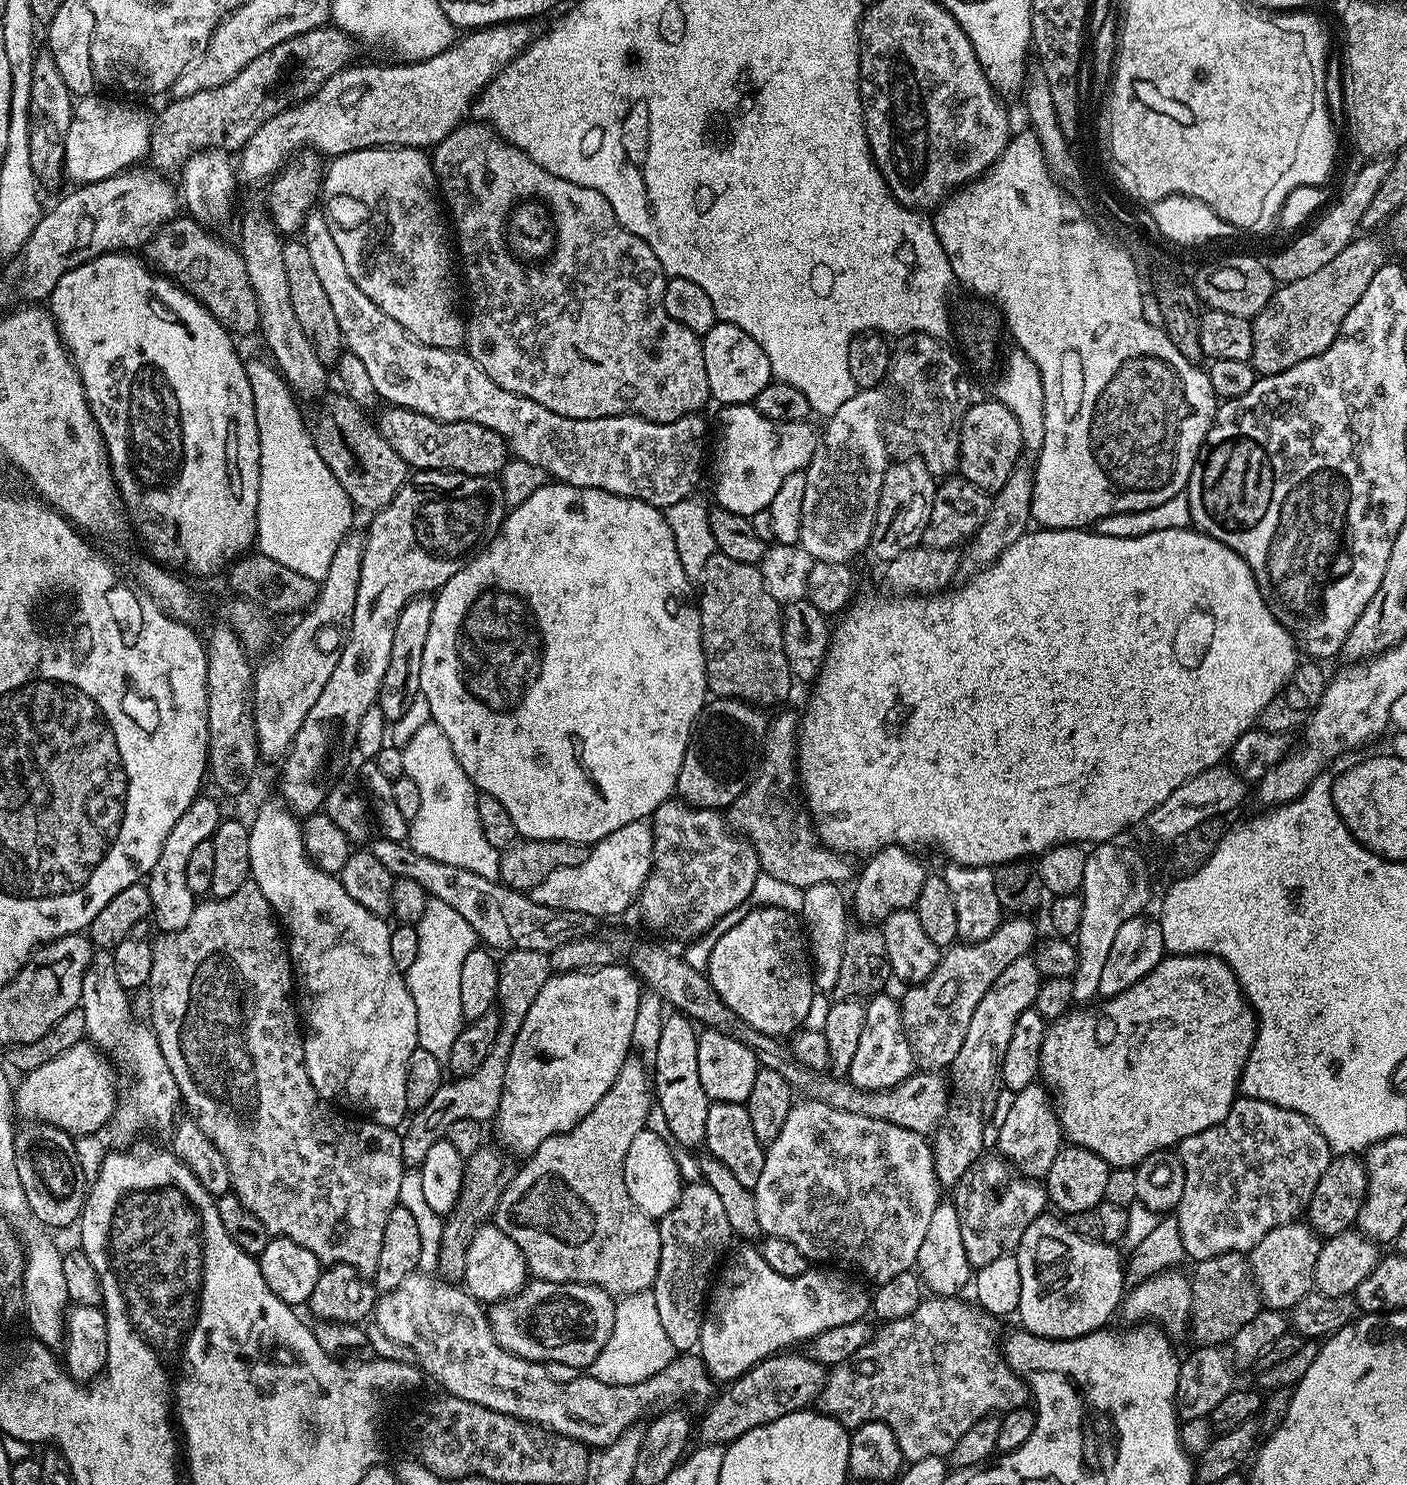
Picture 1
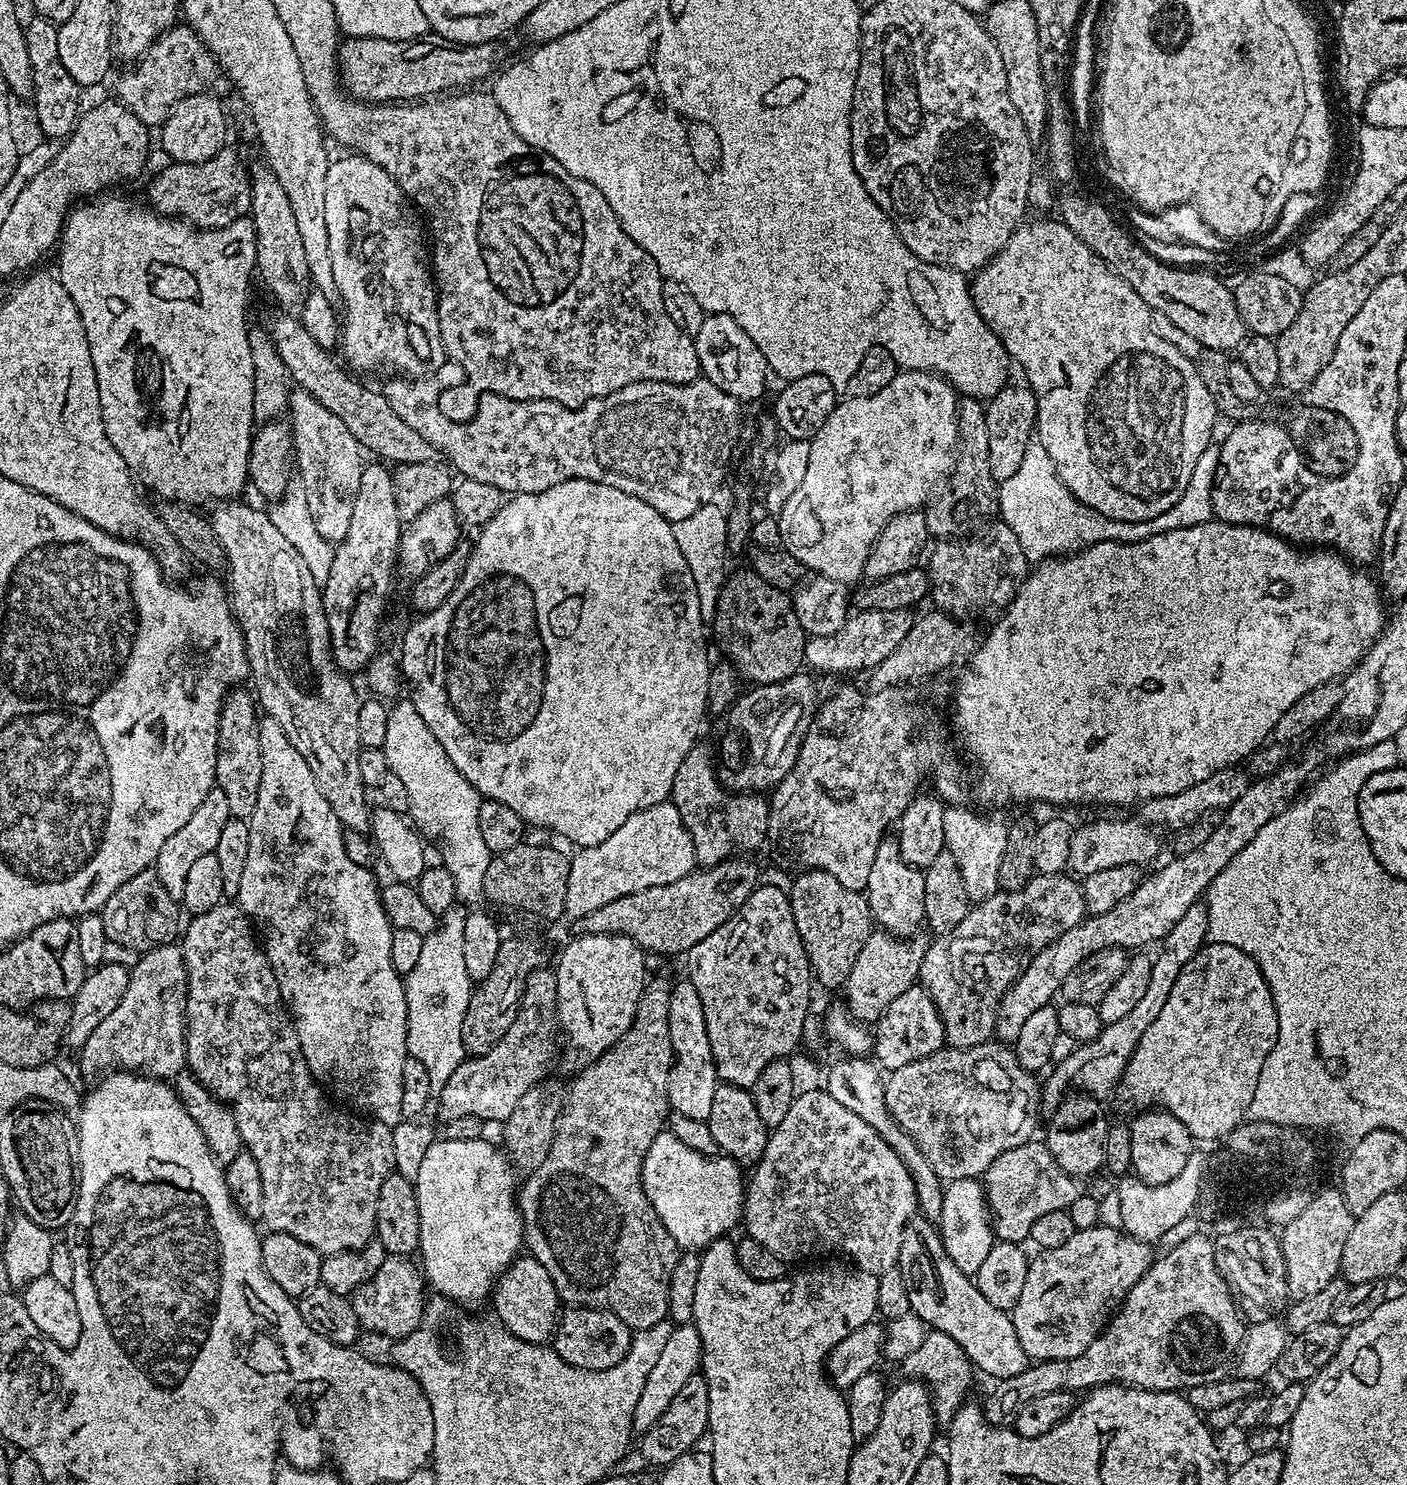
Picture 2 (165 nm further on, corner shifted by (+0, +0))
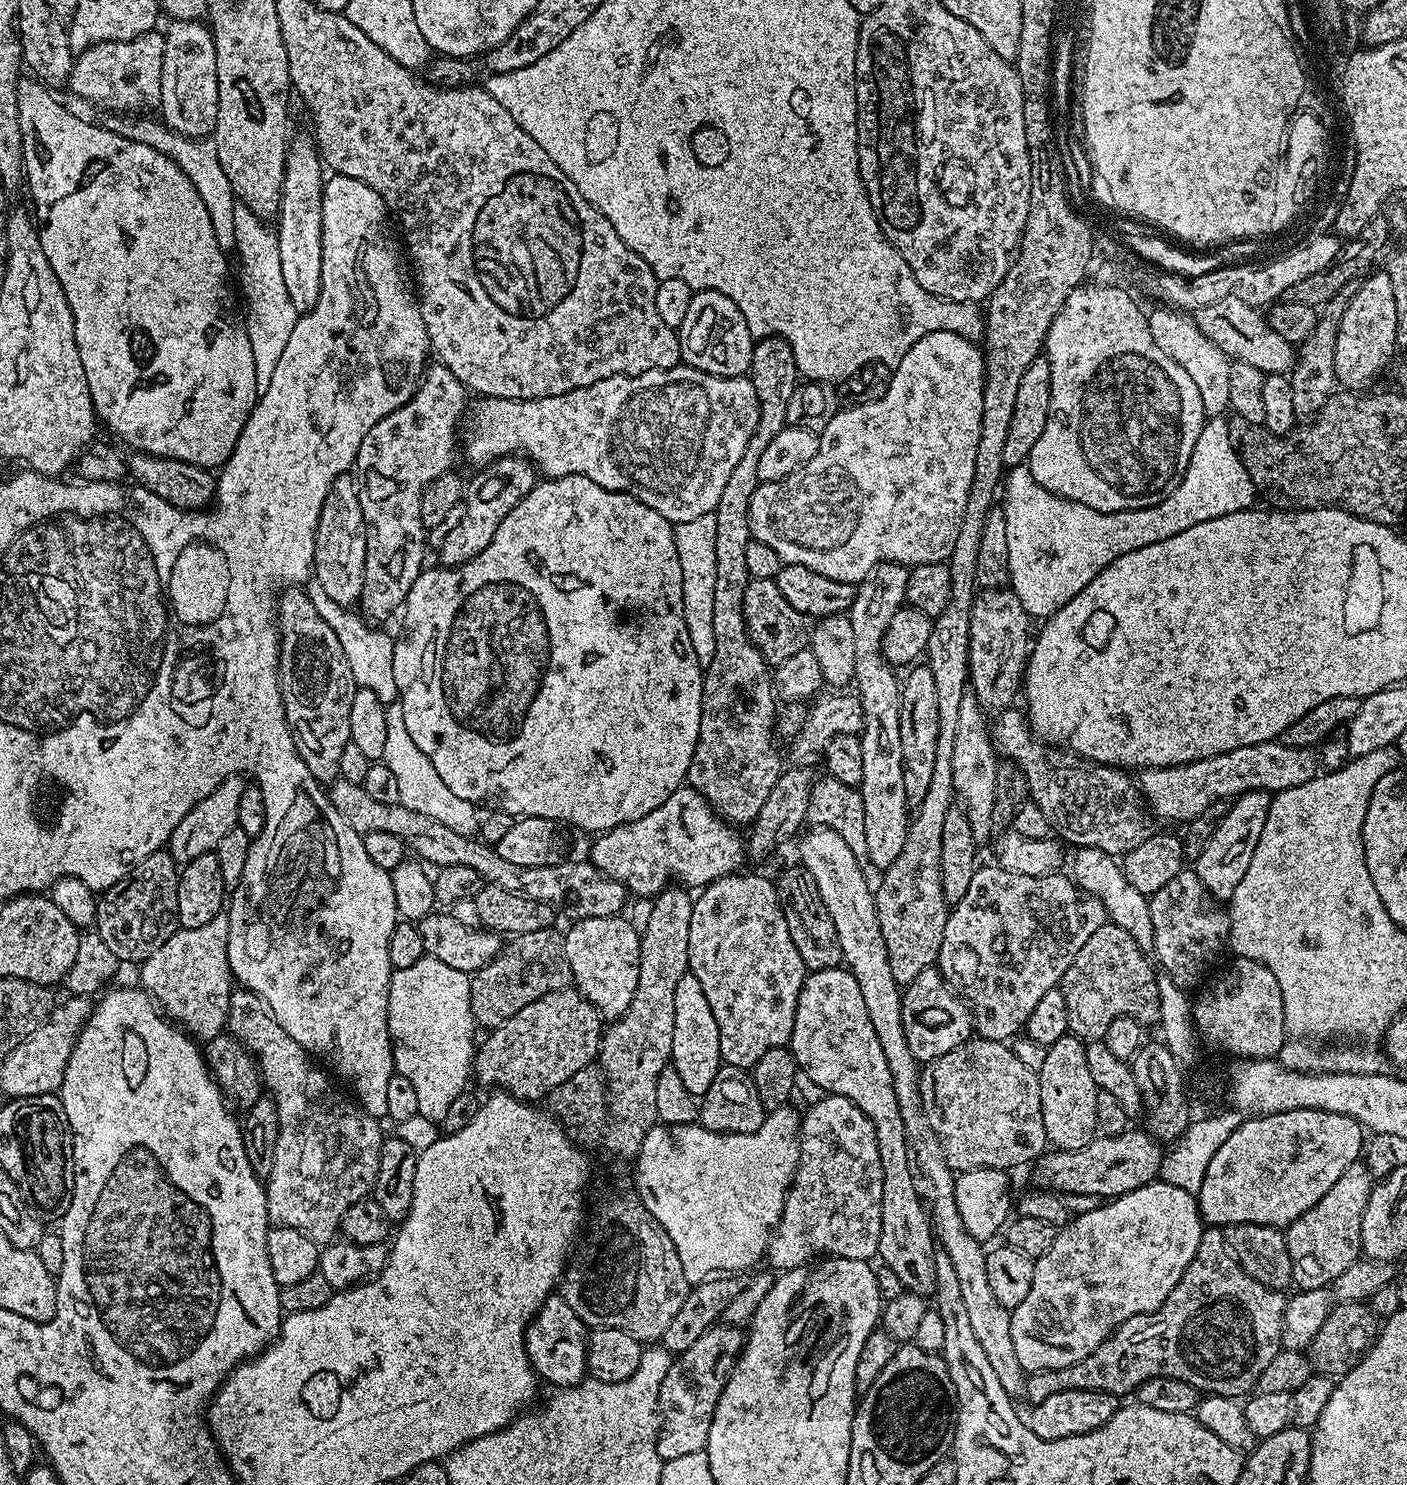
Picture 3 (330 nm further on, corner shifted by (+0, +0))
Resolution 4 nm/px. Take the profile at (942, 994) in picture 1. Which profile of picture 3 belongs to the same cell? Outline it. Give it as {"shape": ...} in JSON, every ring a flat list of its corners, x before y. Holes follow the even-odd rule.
{"shape":[[980,866,974,878,970,878,966,898,949,911,938,967,944,979,966,1001,979,1039,1011,1041,1017,1035,1015,1032,1027,1025,1042,994,1059,985,1078,950,1109,919,1098,898,1085,894,1067,875,1062,875,1031,877,999,866],[988,948,996,960,988,960]]}

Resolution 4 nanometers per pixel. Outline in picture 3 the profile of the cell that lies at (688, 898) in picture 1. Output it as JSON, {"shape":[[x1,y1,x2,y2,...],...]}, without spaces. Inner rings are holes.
{"shape":[[780,336,759,337,752,346,750,379,754,386,754,394,758,394,758,402,760,403,760,409,758,410,758,426,754,430,754,434,746,446,746,454,742,454,742,458,738,458,738,466,734,466,734,470,730,473,730,479,726,481,726,486,722,489,722,498,718,498,718,506,715,510,718,527,714,529,714,658,704,668,702,718,700,719,700,725,698,726,698,742,694,746,694,758,690,762,690,770,688,771,688,778,686,781,687,787,694,789,698,794,702,794,702,798,706,798,706,802,711,806,712,811,715,812,721,820,733,826,741,826,740,824,748,826,755,822,758,818,758,810,762,810,762,805,766,803,766,797,770,795,770,790,774,790,774,782,778,782,778,778,782,771,780,756,772,749,772,719,776,716,776,704,778,705,777,697,774,695,774,676,770,671,768,661,765,660,764,655,756,649,754,642,748,633,746,618,744,617,744,599,746,598,746,586,750,579,748,571,746,570,746,542,752,540,752,531,750,530,750,498,754,498,754,490,762,483,762,474,758,470,758,461,761,460,762,453,765,452,766,446,770,446,770,441,774,438,774,434,778,434,786,427,788,422,788,419,786,418,786,406,790,402,790,398,794,395,796,385,801,379,801,374,797,370,796,363,794,362,794,350,790,350,790,344]]}

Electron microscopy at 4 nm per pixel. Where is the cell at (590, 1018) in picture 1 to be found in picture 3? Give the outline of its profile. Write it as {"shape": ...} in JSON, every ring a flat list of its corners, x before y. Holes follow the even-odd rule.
{"shape":[[623,915,606,918,586,918,577,920,569,932,563,933,566,946,566,962,570,962,572,984,600,1011,605,1021,616,1020,630,1006,634,990,638,987,638,970,640,969,640,932]]}

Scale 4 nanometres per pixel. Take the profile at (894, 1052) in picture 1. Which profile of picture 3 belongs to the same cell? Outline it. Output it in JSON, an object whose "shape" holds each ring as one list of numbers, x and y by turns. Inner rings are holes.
{"shape":[[939,967,922,970,922,974,918,974,918,978,914,978,914,982,903,989,900,1001,902,1028,906,1030,906,1042,916,1060,927,1062,942,1054,950,1054,950,1050,954,1050,959,1044,965,1044,973,1035,972,1013,967,1003,944,979]]}

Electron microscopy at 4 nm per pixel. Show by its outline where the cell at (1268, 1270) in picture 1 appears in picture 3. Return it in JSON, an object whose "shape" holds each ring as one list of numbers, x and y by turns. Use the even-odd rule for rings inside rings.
{"shape":[[1354,1162,1336,1177,1325,1192,1313,1200,1304,1213,1297,1216,1286,1229,1290,1262,1292,1263,1292,1282,1297,1289,1314,1290,1328,1288,1355,1260,1361,1259,1362,1214,1366,1214,1366,1202,1374,1187,1374,1177,1367,1163]]}

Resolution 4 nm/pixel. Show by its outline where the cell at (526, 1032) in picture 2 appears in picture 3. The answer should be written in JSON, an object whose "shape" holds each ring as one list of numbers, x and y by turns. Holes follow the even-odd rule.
{"shape":[[575,987,554,990,550,994,542,994,538,1002,530,1002,530,1006,522,1006,514,1018,502,1022,476,1049,474,1057,474,1080,485,1084,488,1090,503,1090,517,1096,519,1100,540,1102,547,1097,566,1078,578,1074,586,1065,593,1063,600,1055,600,1038,604,1034,606,1024,600,1011,589,1002]]}

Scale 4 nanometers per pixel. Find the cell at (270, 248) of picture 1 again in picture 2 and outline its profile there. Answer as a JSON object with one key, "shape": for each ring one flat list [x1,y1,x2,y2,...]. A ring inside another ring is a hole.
{"shape":[[304,388,289,391,286,416,290,421,298,484,306,495,306,506,315,529,329,543,340,543,350,530,354,499,362,486,366,453,360,447,358,438,346,430,342,418,338,418,338,414,330,414,330,410,326,410,326,406,322,406,322,402,318,402]]}

